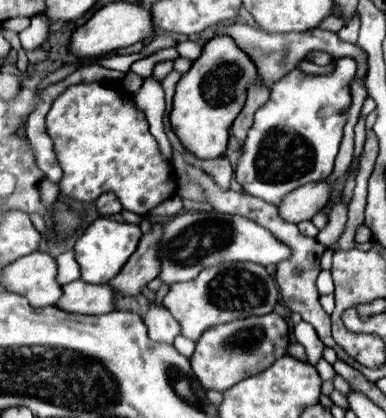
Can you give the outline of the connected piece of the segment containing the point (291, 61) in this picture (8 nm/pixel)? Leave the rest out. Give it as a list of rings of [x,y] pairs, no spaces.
[[[230,25],[230,27],[224,27],[220,29],[218,33],[224,33],[224,35],[230,35],[236,45],[246,51],[252,61],[256,61],[256,67],[258,67],[258,73],[260,77],[264,77],[264,81],[268,81],[268,87],[272,87],[276,81],[280,81],[280,77],[288,75],[292,69],[296,69],[298,61],[304,59],[306,53],[310,51],[326,51],[330,53],[332,57],[352,57],[356,63],[358,63],[358,71],[356,71],[356,77],[354,81],[350,83],[350,95],[352,95],[352,105],[350,105],[350,111],[348,111],[348,121],[346,121],[346,127],[344,127],[344,139],[342,139],[342,145],[340,145],[340,151],[338,151],[338,157],[336,157],[336,167],[334,167],[334,173],[326,179],[330,185],[334,185],[334,181],[338,177],[342,177],[342,173],[350,167],[352,163],[352,151],[354,151],[354,125],[360,117],[360,109],[362,109],[362,103],[366,99],[366,87],[364,87],[364,77],[366,77],[366,53],[358,47],[358,45],[352,45],[352,43],[346,43],[346,41],[340,41],[340,37],[332,31],[324,31],[324,29],[312,29],[312,33],[264,33],[260,29],[254,29],[254,27],[248,27],[248,25]]]

